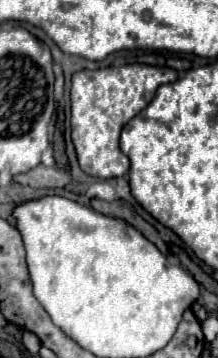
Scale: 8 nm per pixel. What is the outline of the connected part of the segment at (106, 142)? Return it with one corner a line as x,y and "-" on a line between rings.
147,64
75,72
71,86
71,140
81,170
95,178
123,176
129,170
129,158
119,148
121,128
153,100
159,86
175,82
177,78
179,74
173,68

